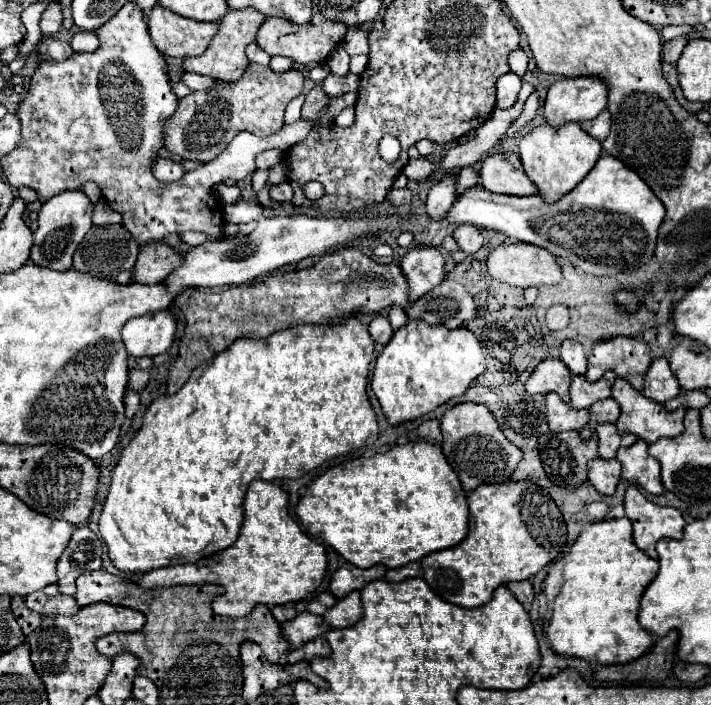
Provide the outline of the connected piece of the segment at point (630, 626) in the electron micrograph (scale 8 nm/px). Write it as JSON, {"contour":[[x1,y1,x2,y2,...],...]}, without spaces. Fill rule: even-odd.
{"contour":[[626,516,590,524,574,542,570,554,552,564,546,578,546,582,562,582,560,592,552,602,550,626,546,628,552,650,598,664,626,664,640,658,644,652,648,652,648,648,652,648,654,638,640,626,638,608,644,590,656,578,656,574,658,562,636,548,632,540,632,522]]}

